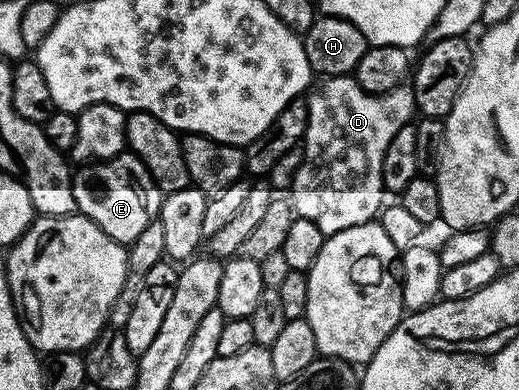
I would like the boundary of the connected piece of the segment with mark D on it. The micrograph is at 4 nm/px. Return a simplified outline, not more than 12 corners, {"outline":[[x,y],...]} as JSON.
{"outline":[[331,75],[307,95],[291,202],[328,237],[372,223],[409,85]]}

